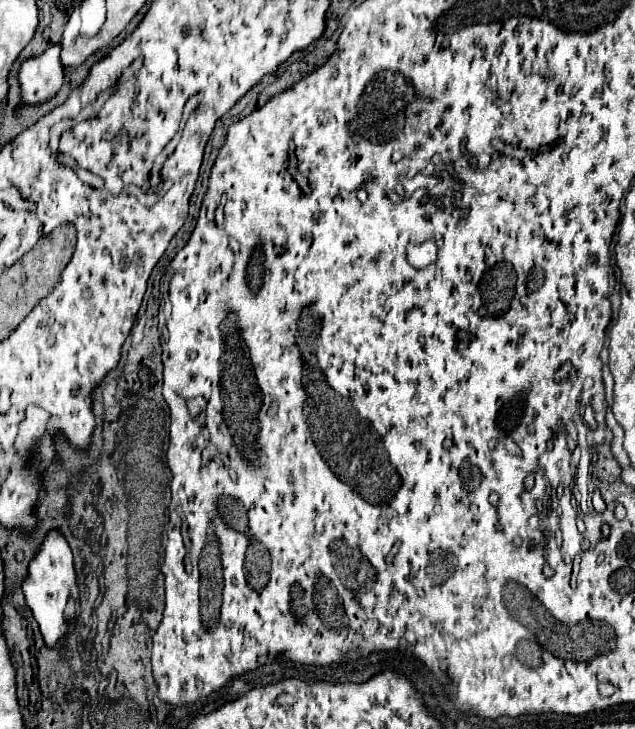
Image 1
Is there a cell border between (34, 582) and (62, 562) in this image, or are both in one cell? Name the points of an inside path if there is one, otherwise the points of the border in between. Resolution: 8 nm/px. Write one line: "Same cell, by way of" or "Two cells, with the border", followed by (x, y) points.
Same cell, by way of (61, 563)

